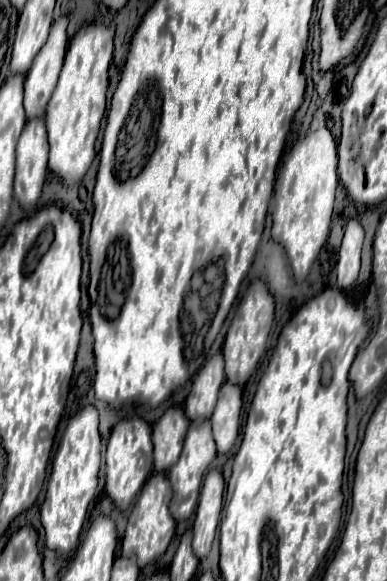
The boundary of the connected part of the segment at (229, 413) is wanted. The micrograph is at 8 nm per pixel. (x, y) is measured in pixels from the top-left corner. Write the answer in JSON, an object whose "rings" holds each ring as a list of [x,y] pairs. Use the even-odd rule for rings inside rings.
{"rings":[[[223,383],[219,389],[217,405],[211,415],[213,437],[219,453],[229,453],[241,427],[241,387]]]}

